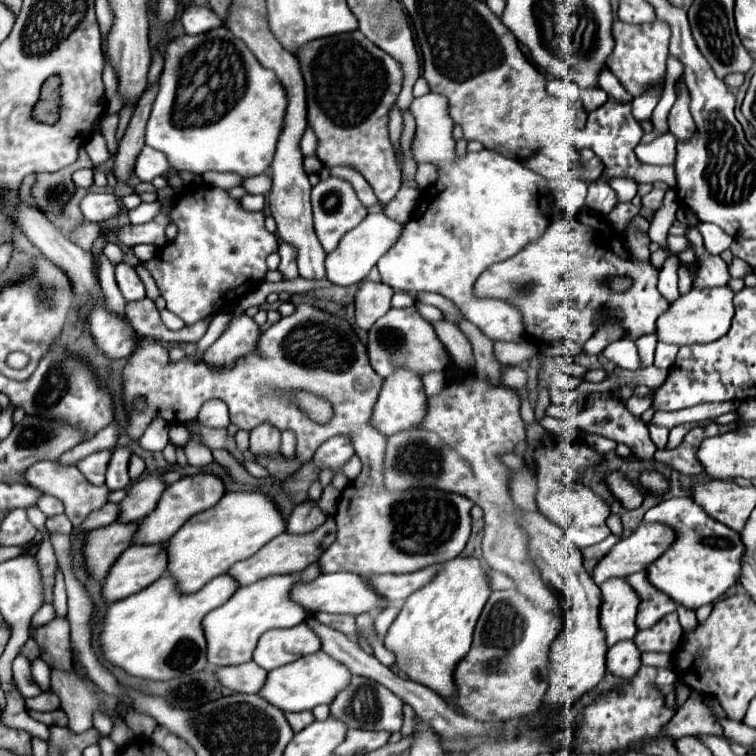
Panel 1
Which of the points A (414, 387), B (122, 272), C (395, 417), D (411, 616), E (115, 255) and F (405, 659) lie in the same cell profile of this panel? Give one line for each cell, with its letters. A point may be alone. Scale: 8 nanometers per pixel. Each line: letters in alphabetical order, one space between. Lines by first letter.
A C
B
D F
E

